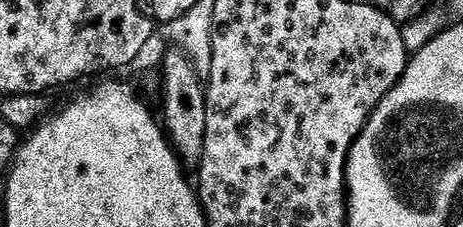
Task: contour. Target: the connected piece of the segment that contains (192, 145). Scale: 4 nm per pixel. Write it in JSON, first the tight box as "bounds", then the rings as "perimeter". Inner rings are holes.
{"bounds":[160,50,208,169],"perimeter":[[[170,50],[162,60],[162,78],[160,77],[160,93],[162,92],[162,112],[166,115],[164,127],[174,145],[178,159],[187,169],[197,169],[202,163],[204,154],[204,138],[208,130],[208,106],[206,105],[206,84],[198,77],[198,68],[185,56],[182,50]]]}

